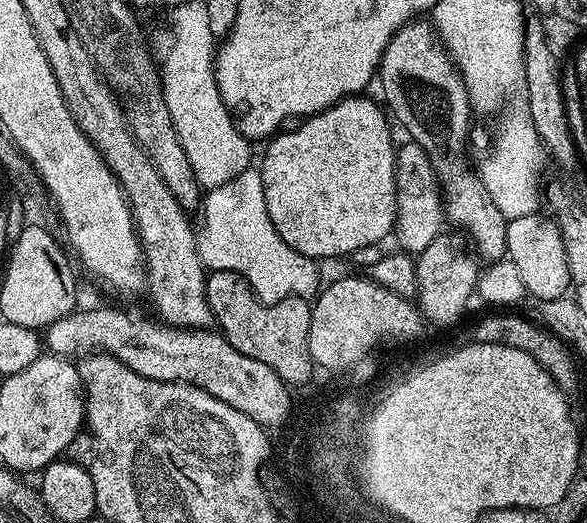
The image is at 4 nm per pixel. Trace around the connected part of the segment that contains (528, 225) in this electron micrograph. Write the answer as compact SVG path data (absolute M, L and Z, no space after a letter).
M544 213L518 214L507 222L507 257L519 268L525 285L525 293L544 300L564 298L570 293L569 265L563 246L563 236L556 221Z

